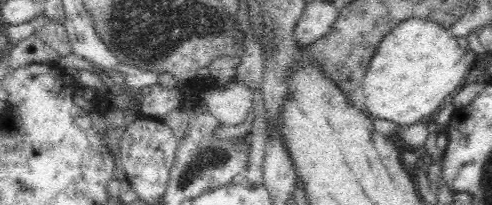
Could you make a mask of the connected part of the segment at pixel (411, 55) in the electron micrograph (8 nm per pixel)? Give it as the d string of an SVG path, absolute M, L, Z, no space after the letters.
M424 19L403 20L383 39L369 62L360 89L362 105L373 118L391 120L399 126L409 126L424 122L429 116L435 115L463 86L473 66L470 57L464 52L458 41L448 29Z

